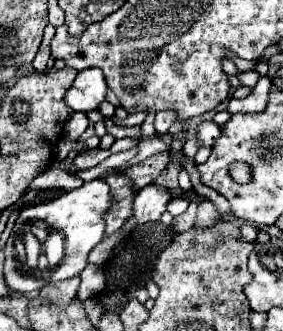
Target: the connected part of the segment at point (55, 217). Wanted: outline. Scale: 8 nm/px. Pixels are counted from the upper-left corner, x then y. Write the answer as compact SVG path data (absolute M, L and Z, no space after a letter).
M91 180L91 182L85 182L81 188L59 196L57 200L51 200L43 206L41 204L33 206L29 210L29 220L43 220L49 228L53 228L55 232L61 232L61 236L65 238L65 254L63 254L63 260L61 260L61 264L57 266L57 272L55 272L57 280L77 276L87 266L87 254L103 238L103 230L105 230L103 212L107 212L109 206L111 206L109 186L103 180Z

